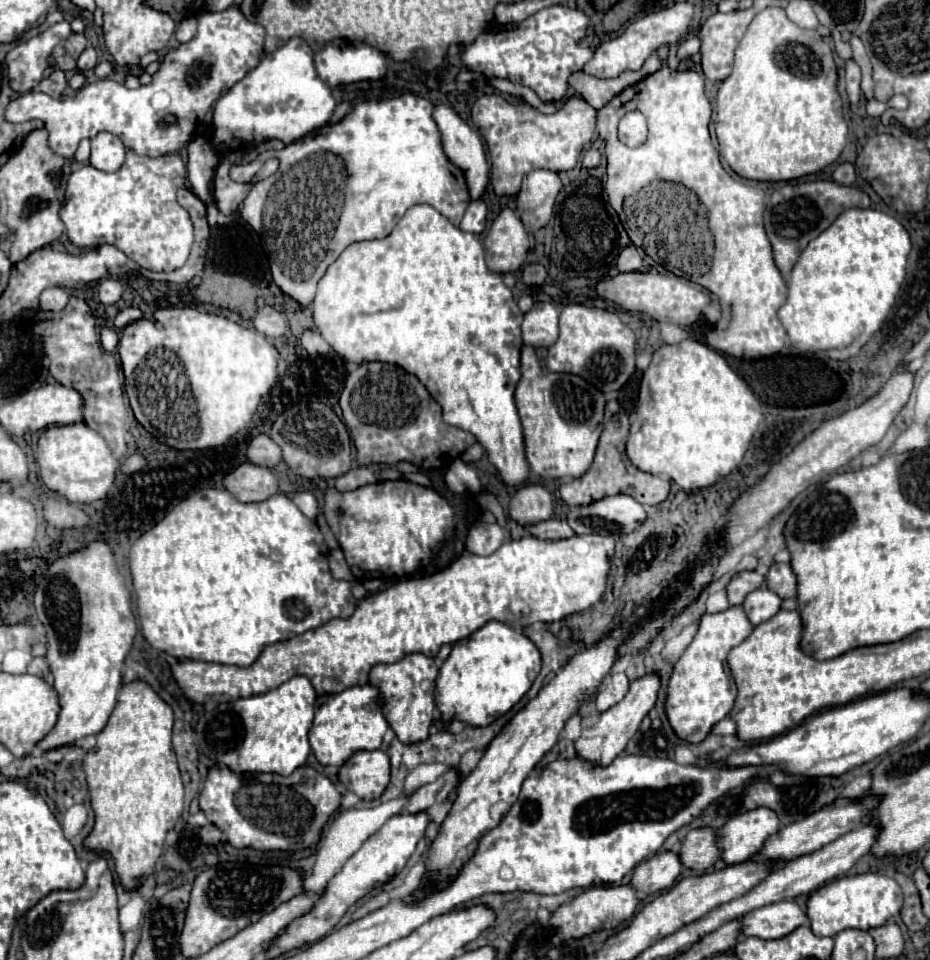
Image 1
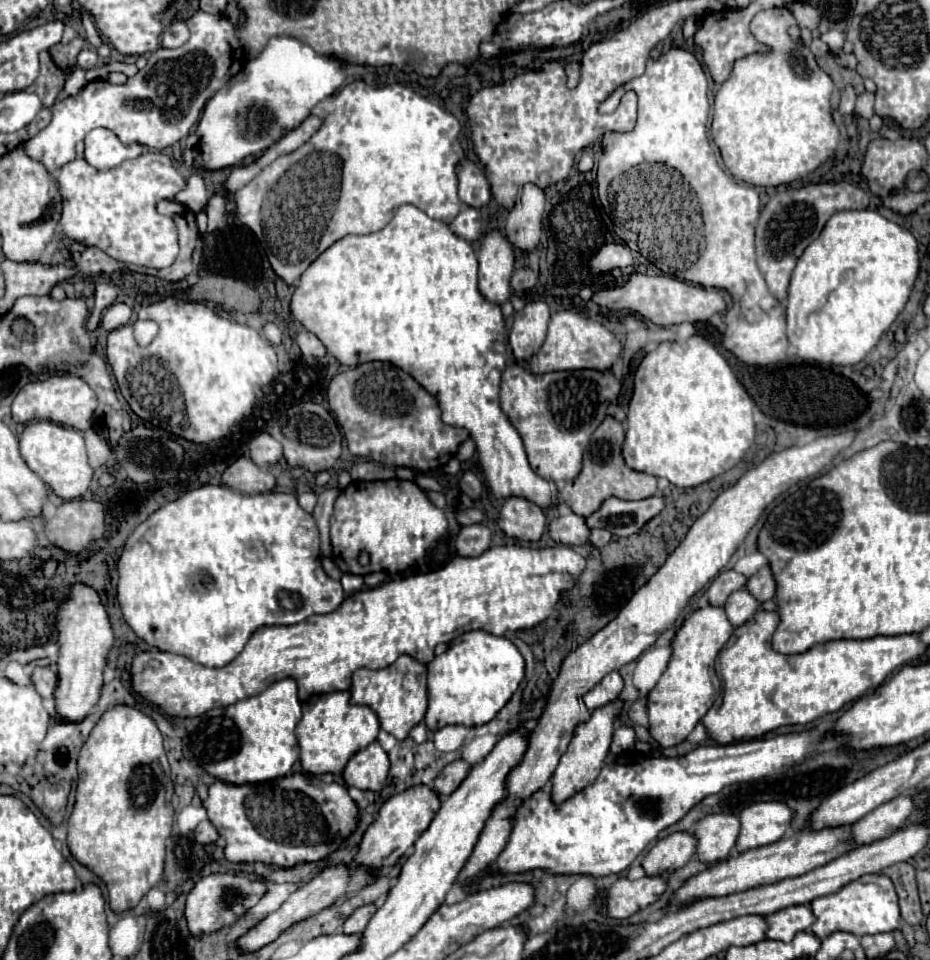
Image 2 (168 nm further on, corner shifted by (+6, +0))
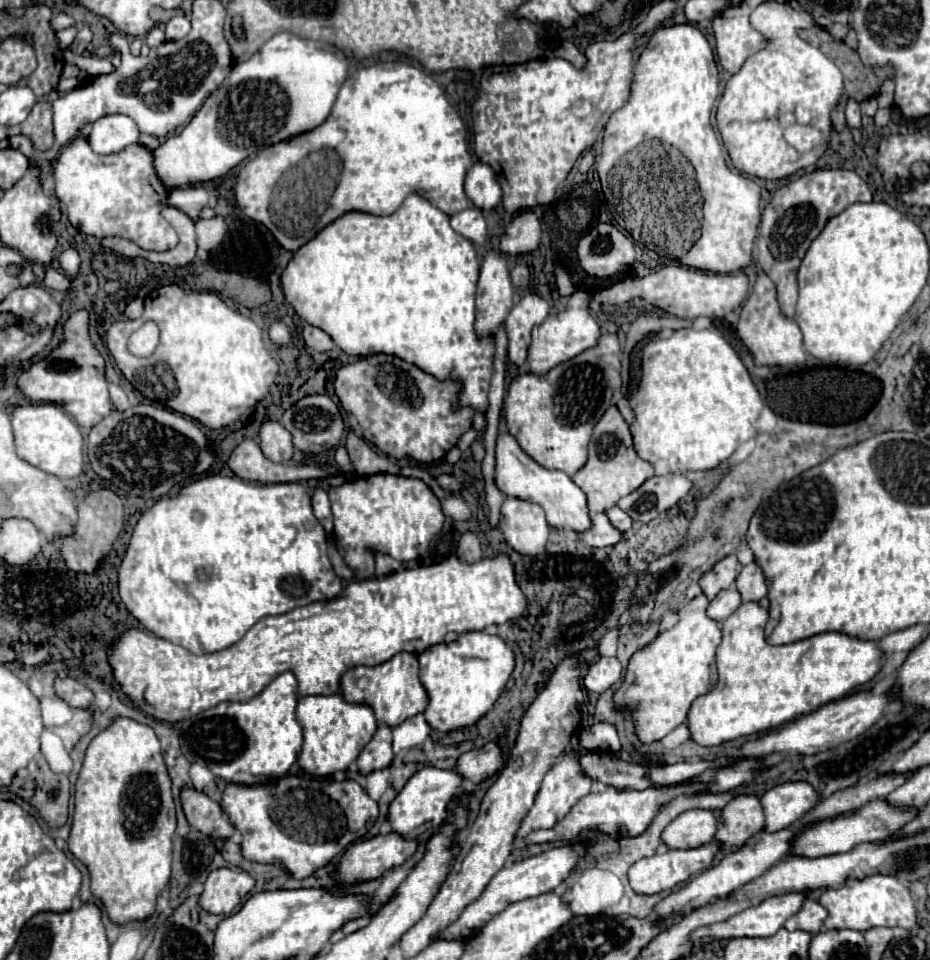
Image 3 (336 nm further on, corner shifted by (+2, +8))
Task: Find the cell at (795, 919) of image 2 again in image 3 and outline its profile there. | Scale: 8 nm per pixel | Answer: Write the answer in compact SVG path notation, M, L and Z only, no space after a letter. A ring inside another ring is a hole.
M805 898L801 910L799 910L797 914L793 914L793 916L785 922L785 928L787 928L787 930L805 930L805 932L817 934L825 918L827 918L827 910L825 910L817 900Z

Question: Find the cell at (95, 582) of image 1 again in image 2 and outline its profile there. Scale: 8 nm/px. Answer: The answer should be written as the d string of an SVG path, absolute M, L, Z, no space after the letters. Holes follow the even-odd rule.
M75 584L71 588L69 598L59 608L57 630L61 654L57 660L59 684L55 690L55 708L63 720L81 722L85 716L93 712L93 708L99 702L103 686L103 668L113 646L109 614L101 604L99 594L85 584Z

